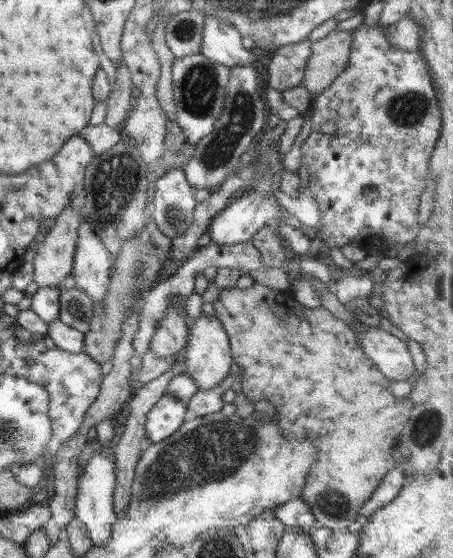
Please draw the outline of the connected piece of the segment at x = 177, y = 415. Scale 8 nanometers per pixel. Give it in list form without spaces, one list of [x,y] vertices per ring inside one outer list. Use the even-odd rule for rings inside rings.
[[[166,392],[146,417],[145,432],[152,444],[164,441],[176,433],[184,423],[186,403]]]

